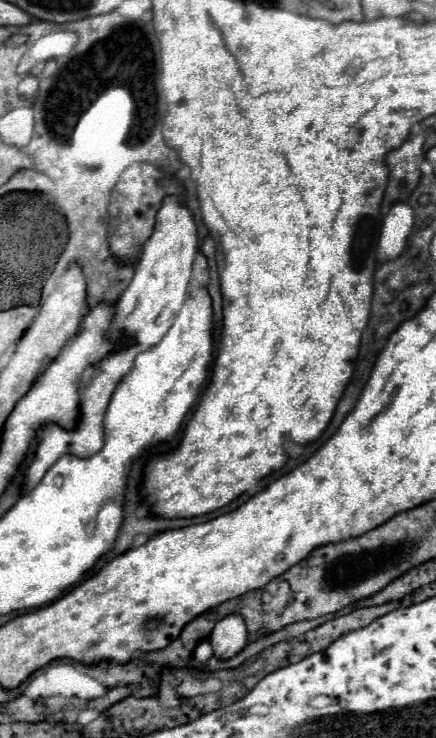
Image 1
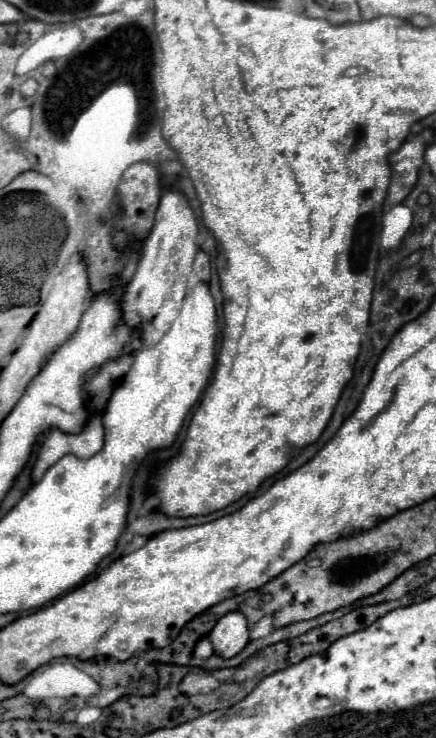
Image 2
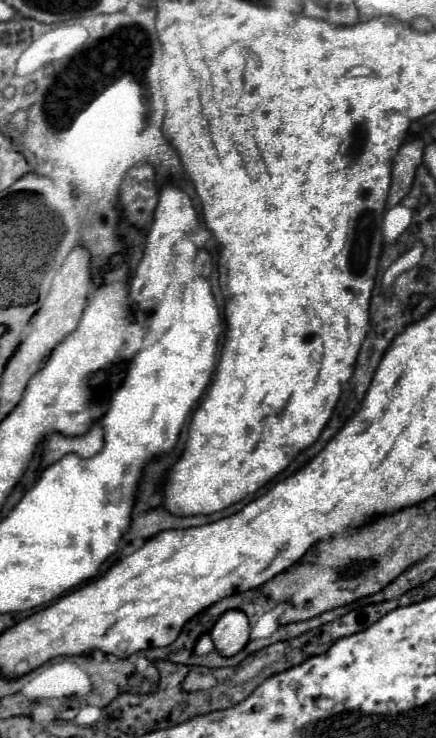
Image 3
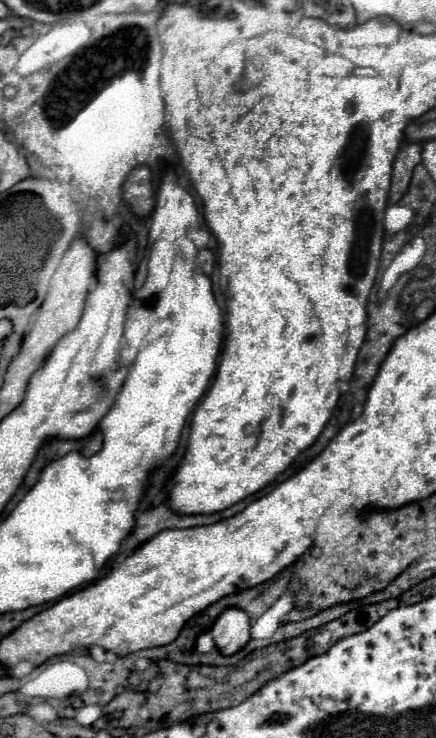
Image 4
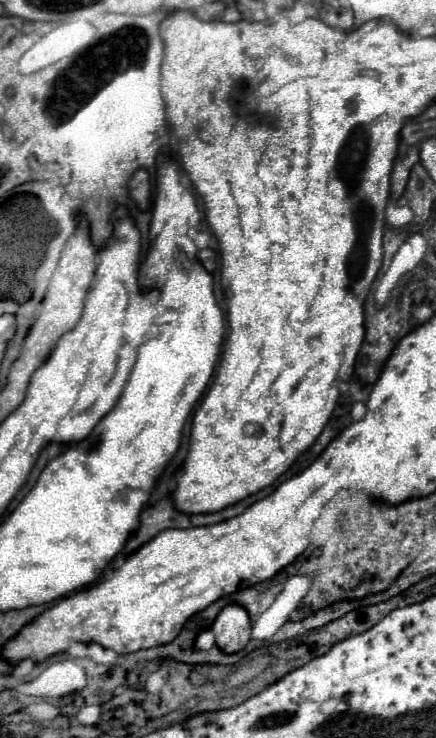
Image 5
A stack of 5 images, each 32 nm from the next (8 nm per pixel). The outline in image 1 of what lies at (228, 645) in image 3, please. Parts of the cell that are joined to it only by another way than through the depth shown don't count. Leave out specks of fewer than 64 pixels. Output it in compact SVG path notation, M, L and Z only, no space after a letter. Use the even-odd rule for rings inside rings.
M228 614L210 632L210 644L216 658L232 658L248 644L248 630L244 618L238 614Z

